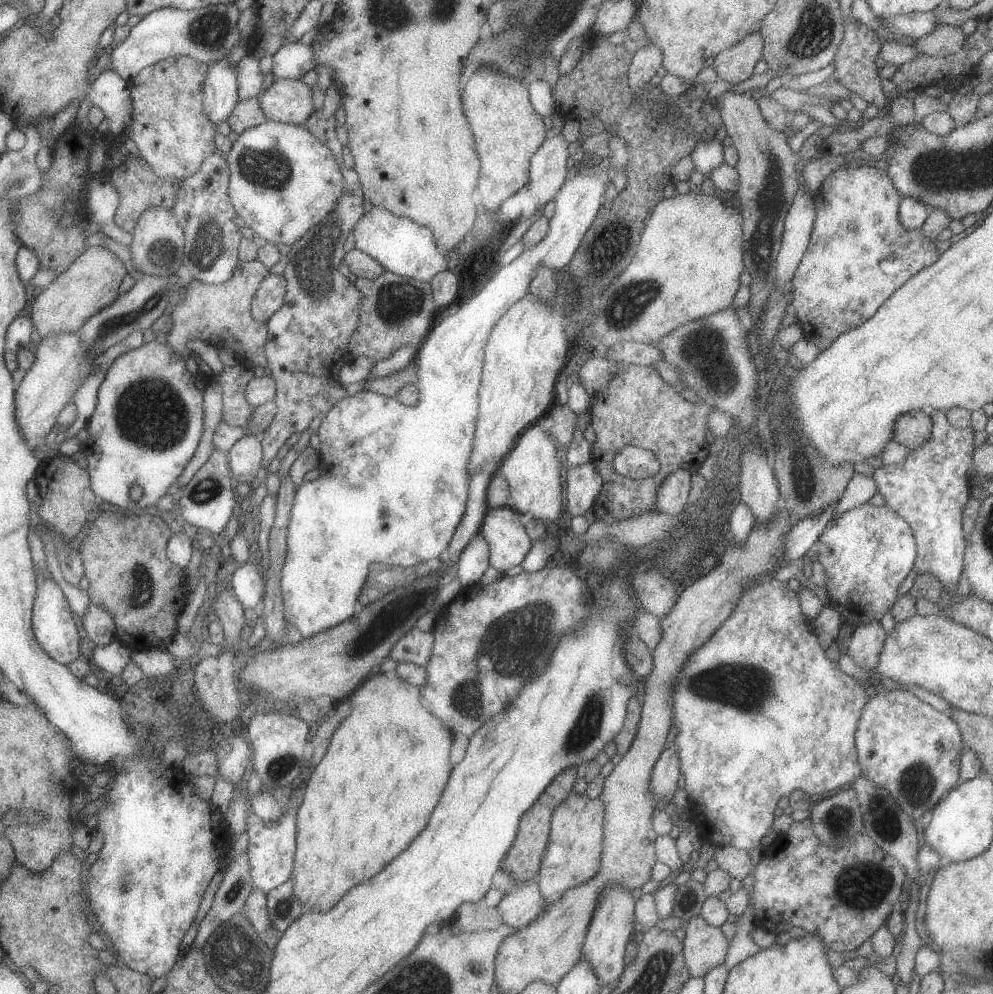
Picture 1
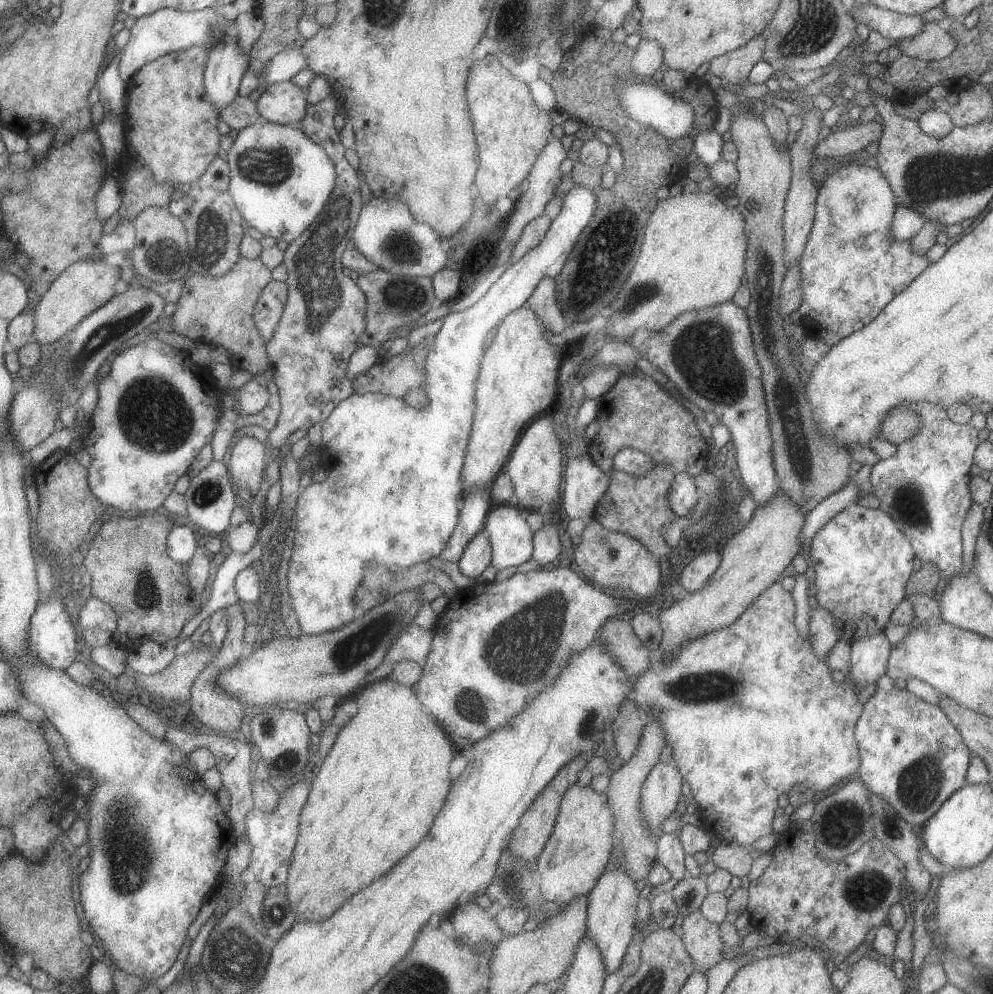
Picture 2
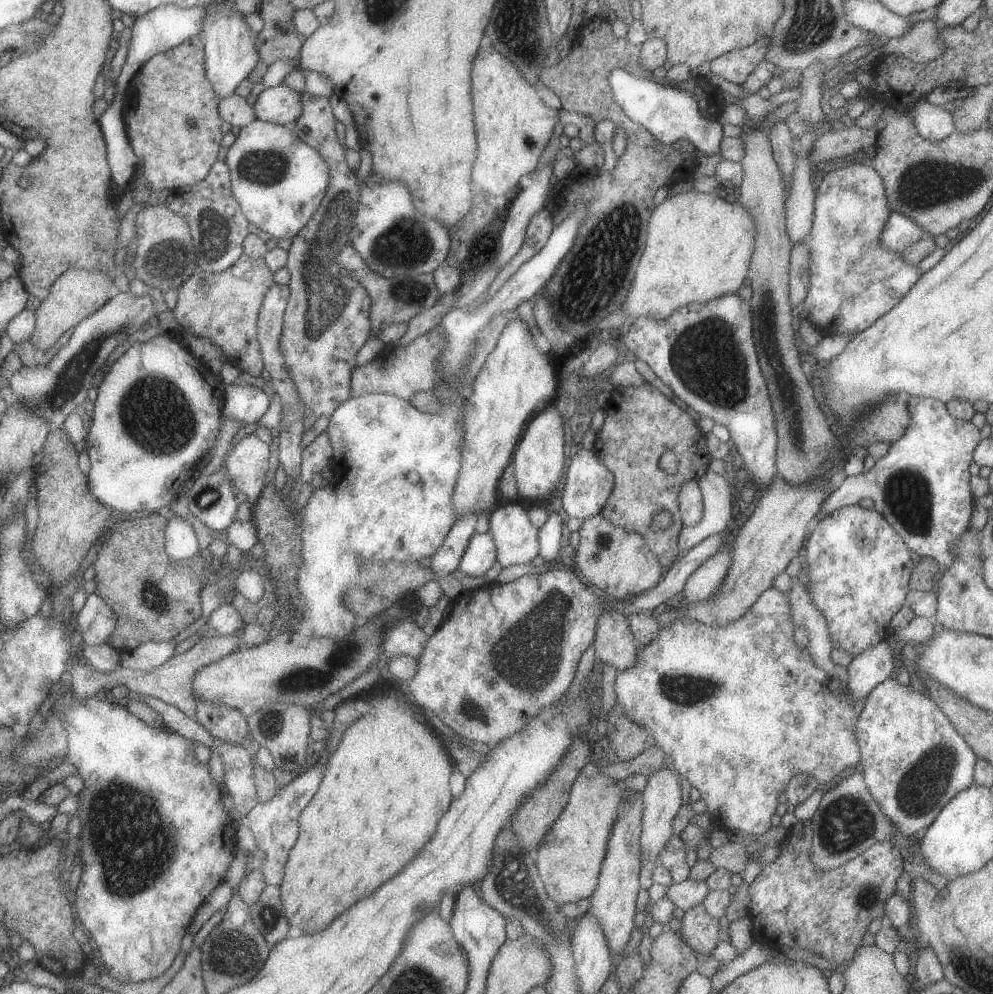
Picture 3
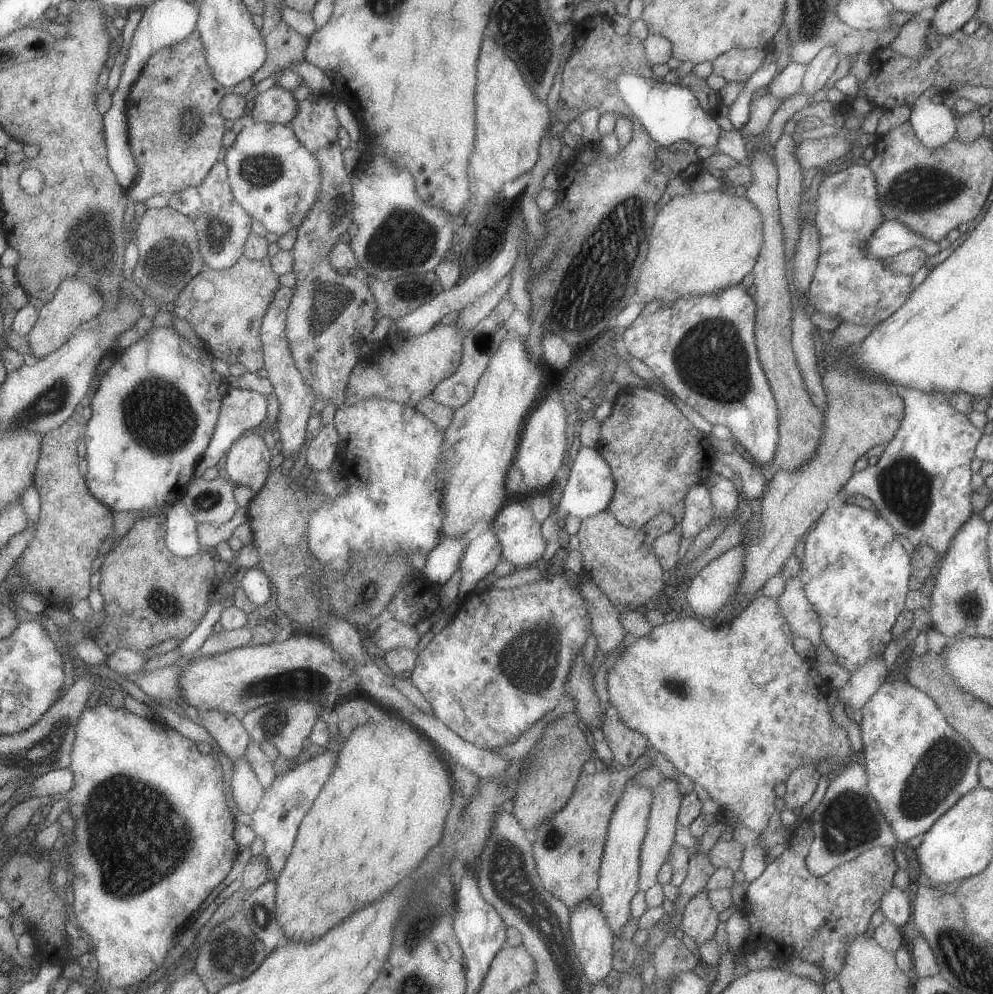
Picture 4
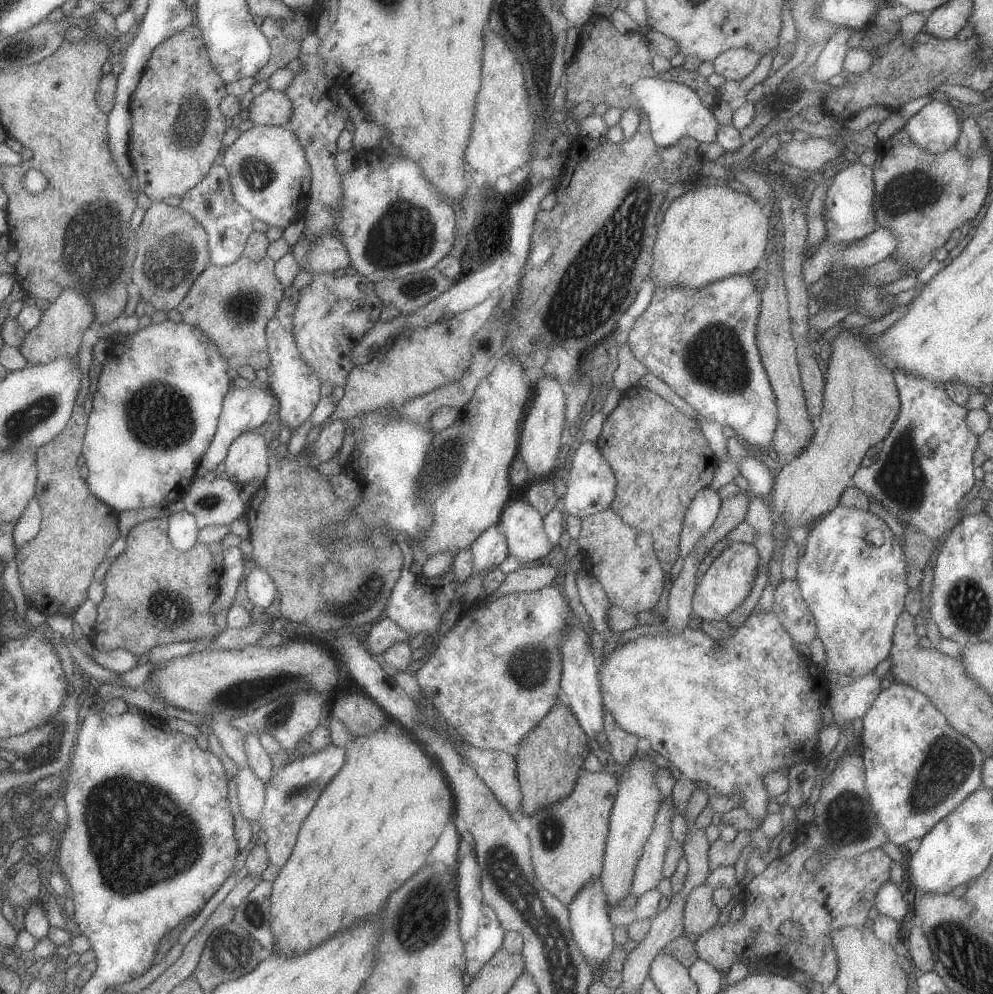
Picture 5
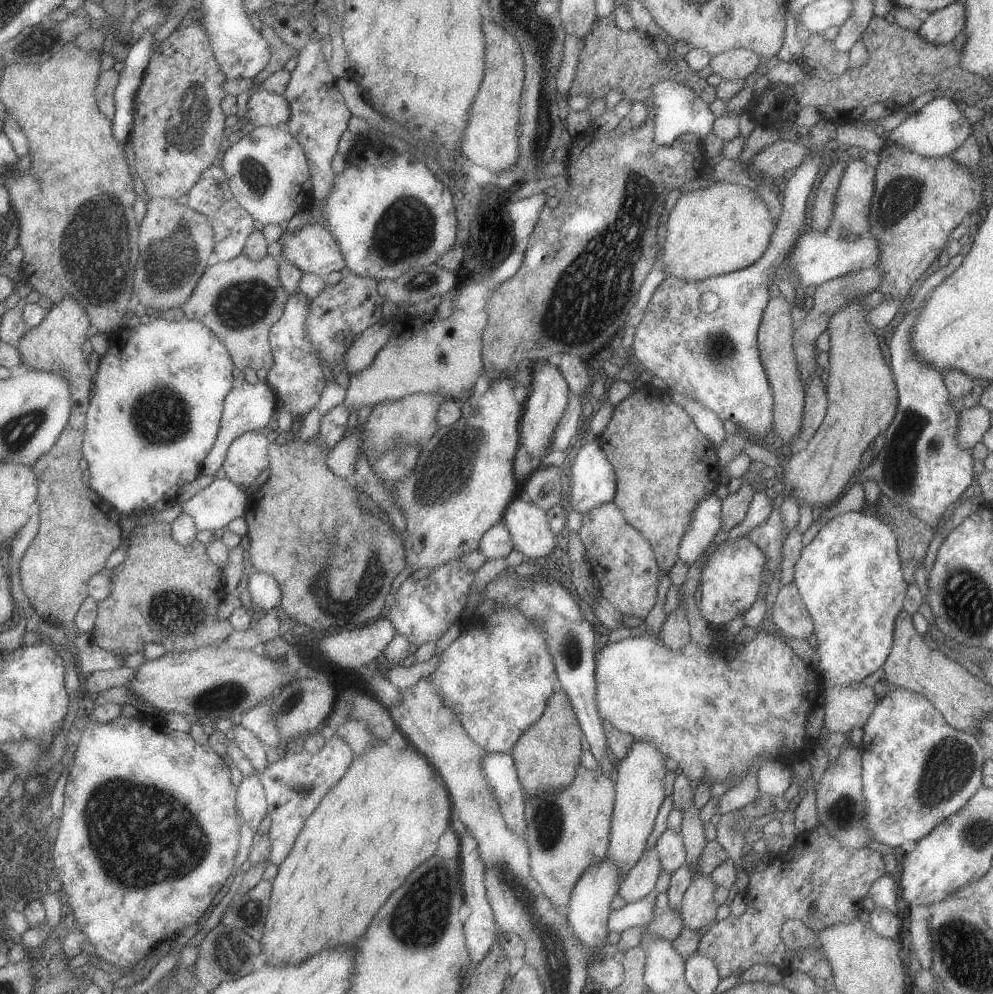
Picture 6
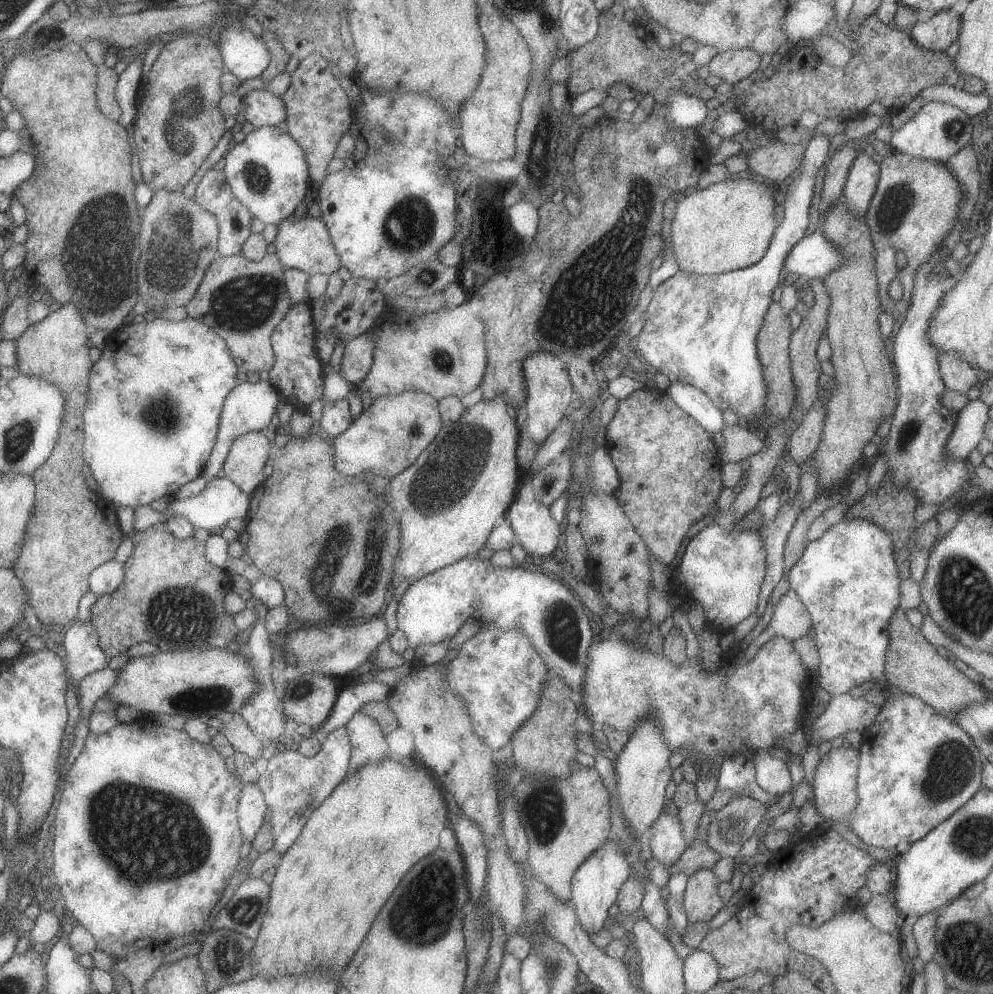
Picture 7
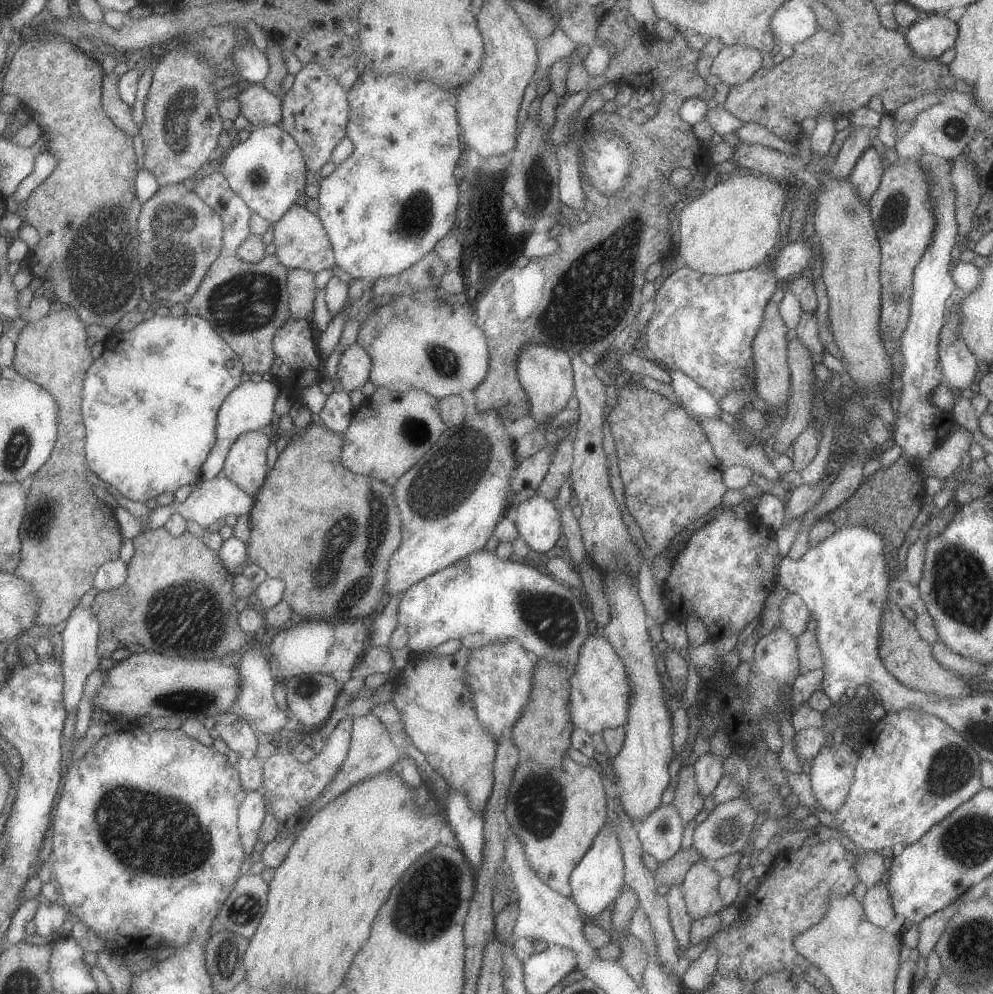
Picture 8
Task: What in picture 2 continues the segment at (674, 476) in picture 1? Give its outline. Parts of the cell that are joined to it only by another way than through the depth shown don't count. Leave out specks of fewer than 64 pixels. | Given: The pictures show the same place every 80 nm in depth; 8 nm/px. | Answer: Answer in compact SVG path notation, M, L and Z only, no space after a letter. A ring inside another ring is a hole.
M678 473L674 477L669 494L670 508L678 517L690 517L693 508L699 501L701 492L696 488L694 477L686 473Z

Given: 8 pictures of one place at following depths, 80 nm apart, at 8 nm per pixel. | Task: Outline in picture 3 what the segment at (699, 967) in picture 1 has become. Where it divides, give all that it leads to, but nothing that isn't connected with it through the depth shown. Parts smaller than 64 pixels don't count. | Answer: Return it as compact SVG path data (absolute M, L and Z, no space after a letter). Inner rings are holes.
M702 903L689 908L681 918L681 931L686 944L694 950L710 956L722 939L719 920L710 916Z

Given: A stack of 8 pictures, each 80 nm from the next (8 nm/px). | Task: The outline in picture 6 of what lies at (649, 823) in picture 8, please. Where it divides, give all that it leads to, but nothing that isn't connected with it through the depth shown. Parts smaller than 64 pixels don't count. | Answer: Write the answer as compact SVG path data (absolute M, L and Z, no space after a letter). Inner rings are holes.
M665 829L655 844L661 868L672 874L687 862L687 852L681 833Z

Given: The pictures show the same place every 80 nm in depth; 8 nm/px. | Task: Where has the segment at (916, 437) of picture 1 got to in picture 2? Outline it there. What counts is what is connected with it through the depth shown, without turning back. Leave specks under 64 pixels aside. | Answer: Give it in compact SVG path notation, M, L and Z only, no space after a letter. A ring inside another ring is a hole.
M902 403L892 408L892 411L884 417L878 438L886 439L898 446L917 431L920 423L915 410Z

